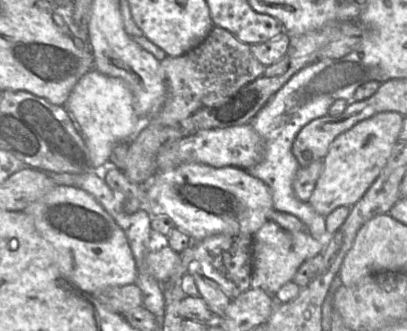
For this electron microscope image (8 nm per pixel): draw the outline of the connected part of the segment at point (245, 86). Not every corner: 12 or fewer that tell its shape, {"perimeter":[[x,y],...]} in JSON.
{"perimeter":[[355,21],[290,36],[262,65],[214,26],[160,64],[148,124],[180,132],[248,124]]}

